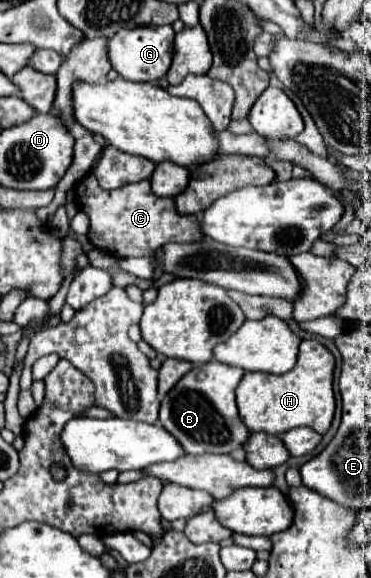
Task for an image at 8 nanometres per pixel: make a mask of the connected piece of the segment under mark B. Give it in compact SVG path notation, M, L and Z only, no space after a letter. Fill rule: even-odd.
M222 362L198 364L160 404L160 422L162 426L178 438L182 448L188 454L230 454L234 448L240 448L250 430L238 416L234 390L242 380L244 370L226 366Z

